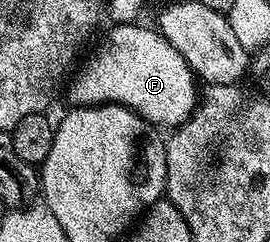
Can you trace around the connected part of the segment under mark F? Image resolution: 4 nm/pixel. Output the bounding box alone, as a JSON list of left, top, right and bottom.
[69,24,199,128]

